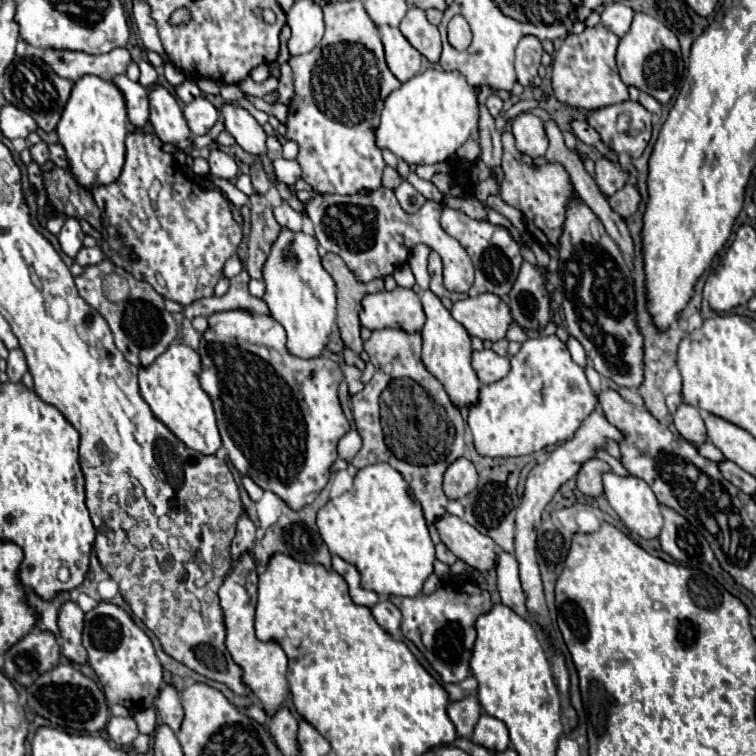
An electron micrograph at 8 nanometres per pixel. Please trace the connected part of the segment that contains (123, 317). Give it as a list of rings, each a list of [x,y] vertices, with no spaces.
[[[104,258],[100,264],[94,266],[86,266],[84,274],[80,274],[76,278],[76,286],[80,296],[92,306],[96,308],[108,322],[112,334],[114,334],[114,342],[116,348],[124,354],[124,358],[138,366],[150,366],[176,338],[178,334],[178,326],[174,316],[164,308],[164,298],[144,280],[136,280],[128,274],[128,282],[130,282],[130,296],[124,302],[110,302],[104,292],[102,292],[102,278],[110,272],[118,272],[116,264],[112,264],[108,258]]]

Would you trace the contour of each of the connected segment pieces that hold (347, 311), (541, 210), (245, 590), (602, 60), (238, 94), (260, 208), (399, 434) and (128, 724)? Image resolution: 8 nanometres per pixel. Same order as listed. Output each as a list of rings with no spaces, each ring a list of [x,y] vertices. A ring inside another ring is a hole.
[[[326,254],[322,258],[324,270],[334,278],[338,290],[338,328],[344,340],[344,346],[362,352],[362,338],[360,338],[360,320],[358,314],[362,310],[360,300],[366,296],[366,288],[356,282],[344,260],[336,254]]]
[[[502,132],[502,168],[504,168],[504,182],[500,184],[500,196],[510,206],[518,208],[524,214],[526,230],[534,236],[534,240],[550,254],[556,256],[560,228],[564,224],[564,204],[568,202],[568,196],[572,196],[574,188],[568,180],[568,174],[560,164],[544,164],[540,168],[530,168],[522,162],[522,154],[514,146],[512,132]]]
[[[246,552],[234,564],[230,576],[226,576],[224,584],[218,590],[218,596],[220,596],[220,608],[226,628],[226,648],[232,660],[242,668],[242,682],[246,684],[246,688],[262,702],[266,716],[274,716],[282,706],[282,702],[286,700],[286,696],[290,694],[286,680],[288,660],[284,650],[276,642],[260,642],[254,634],[254,610],[256,610],[256,590],[258,590],[256,584],[258,584],[256,564]]]
[[[602,24],[586,28],[582,34],[568,34],[560,50],[554,54],[552,62],[552,86],[556,98],[586,112],[628,100],[628,88],[620,80],[614,60],[616,46],[618,36],[614,32],[608,32],[608,28]]]
[[[222,84],[220,95],[226,102],[233,102],[240,98],[246,98],[246,94],[242,92],[237,85]]]
[[[254,192],[250,196],[250,210],[252,210],[252,230],[248,238],[246,272],[250,274],[250,278],[260,280],[260,268],[264,266],[264,260],[268,258],[268,252],[282,228],[276,222],[272,214],[272,204],[266,200],[264,194]]]
[[[394,328],[374,330],[372,336],[364,342],[364,350],[370,356],[376,372],[372,380],[364,384],[364,390],[352,396],[352,414],[356,430],[362,438],[362,448],[354,456],[352,464],[356,468],[364,468],[376,462],[392,464],[410,484],[416,500],[422,506],[426,524],[432,526],[436,516],[446,514],[448,498],[442,492],[442,476],[446,468],[464,454],[466,424],[460,416],[460,410],[446,394],[444,386],[424,368],[420,360],[420,346],[422,336],[418,332],[406,334]]]
[[[112,716],[108,720],[108,726],[106,726],[110,738],[118,744],[118,746],[130,746],[132,740],[138,736],[138,728],[136,728],[136,722],[132,716],[124,716],[124,718],[116,718]]]

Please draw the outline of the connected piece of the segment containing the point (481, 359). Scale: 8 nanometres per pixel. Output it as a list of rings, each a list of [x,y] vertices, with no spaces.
[[[494,350],[472,352],[472,368],[476,370],[480,384],[492,384],[508,374],[508,358],[498,356]]]

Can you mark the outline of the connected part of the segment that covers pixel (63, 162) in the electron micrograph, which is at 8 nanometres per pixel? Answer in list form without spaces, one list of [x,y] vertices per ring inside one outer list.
[[[50,144],[50,160],[52,160],[54,164],[58,164],[60,168],[70,170],[70,162],[68,162],[66,152],[64,152],[64,148],[62,148],[60,144]]]

